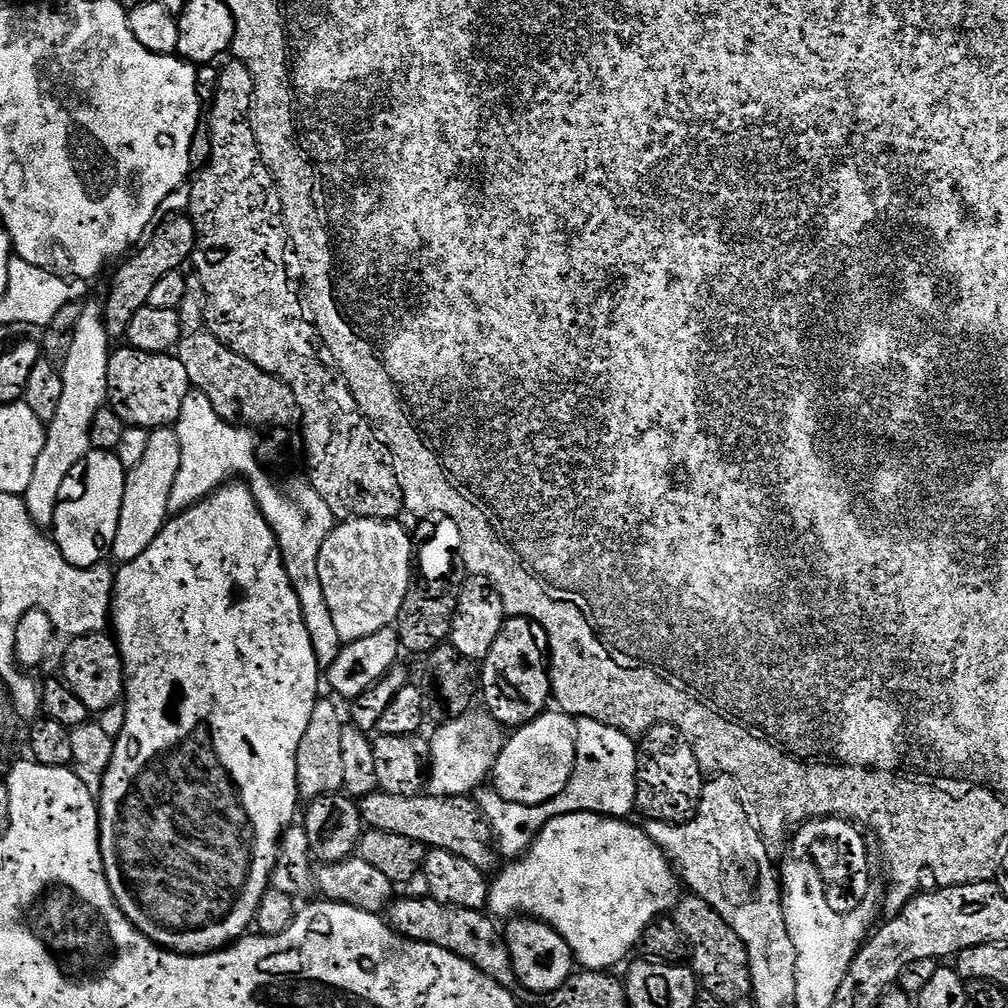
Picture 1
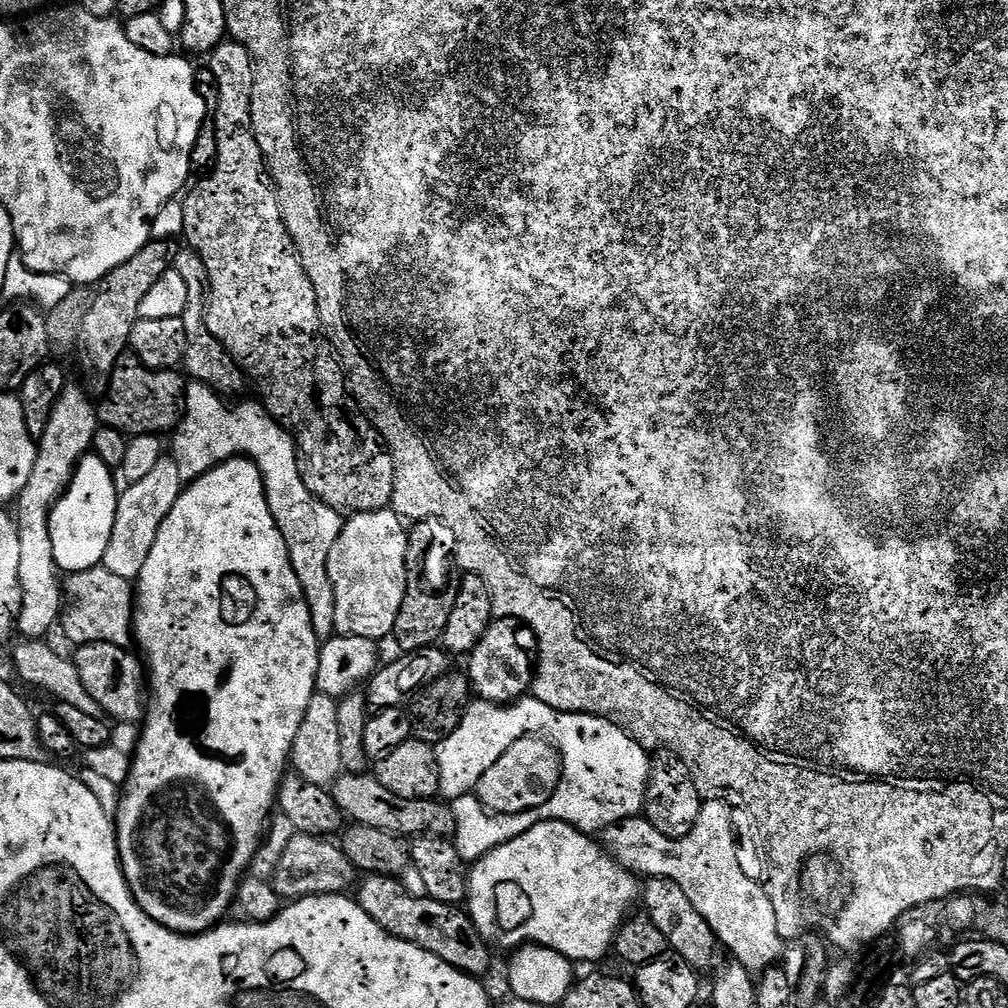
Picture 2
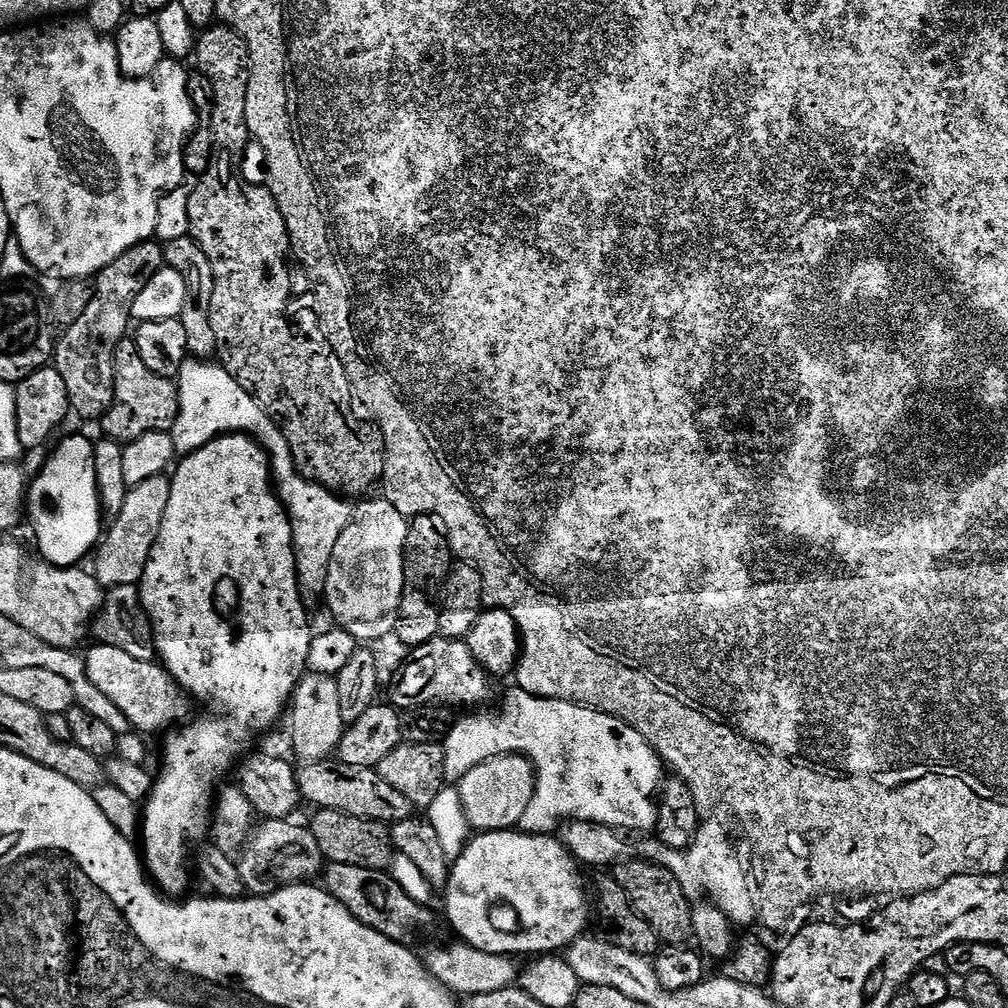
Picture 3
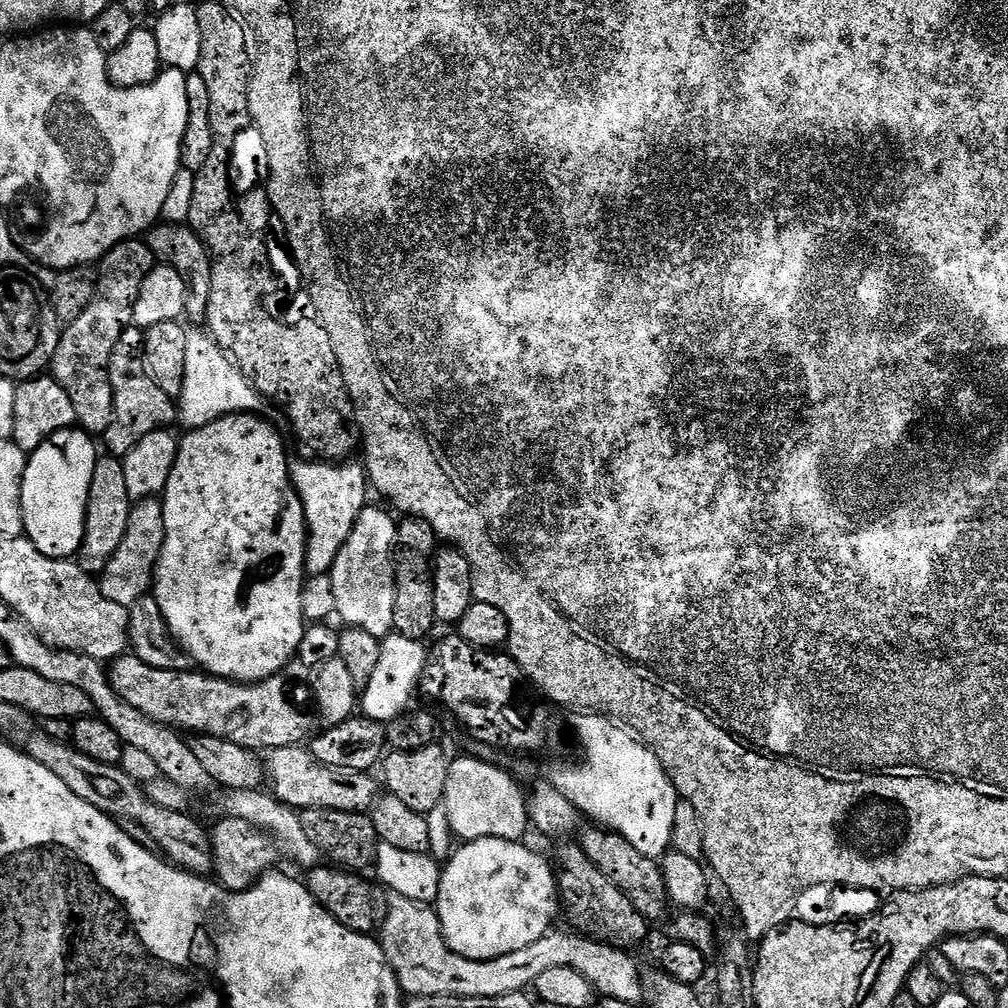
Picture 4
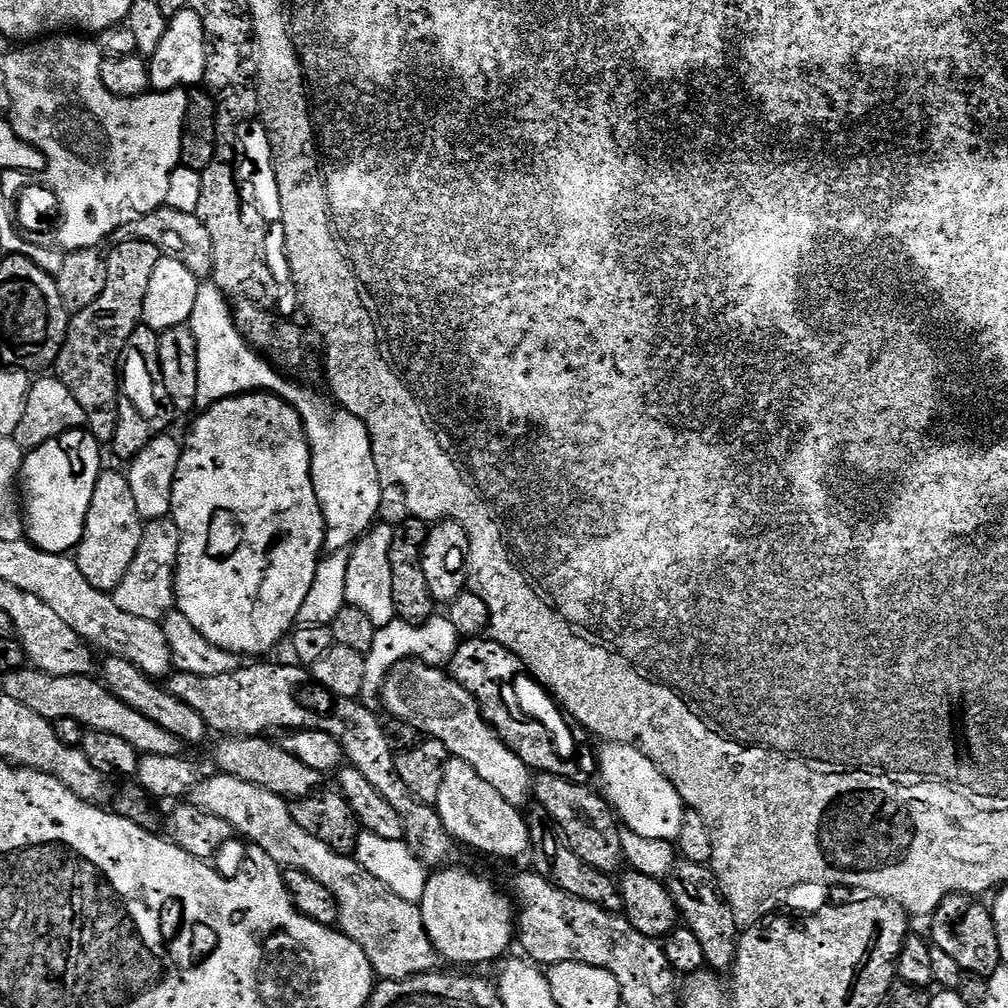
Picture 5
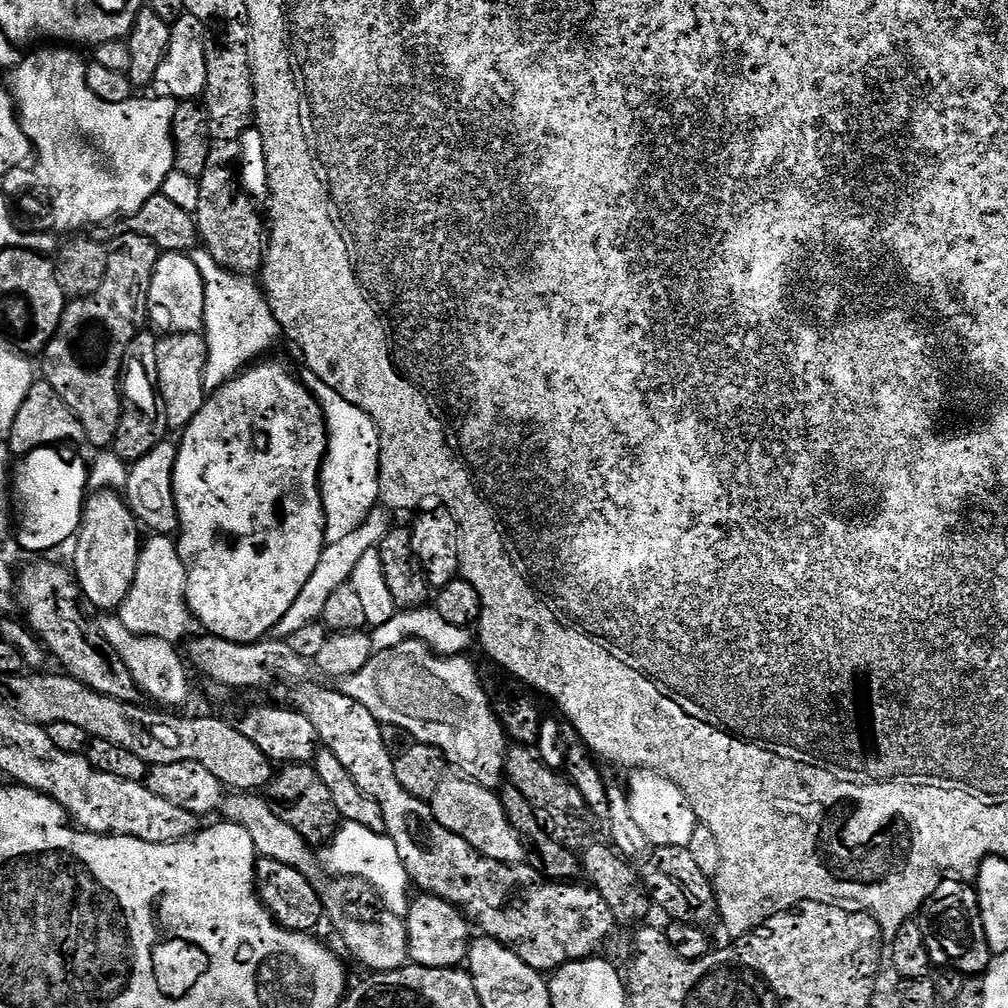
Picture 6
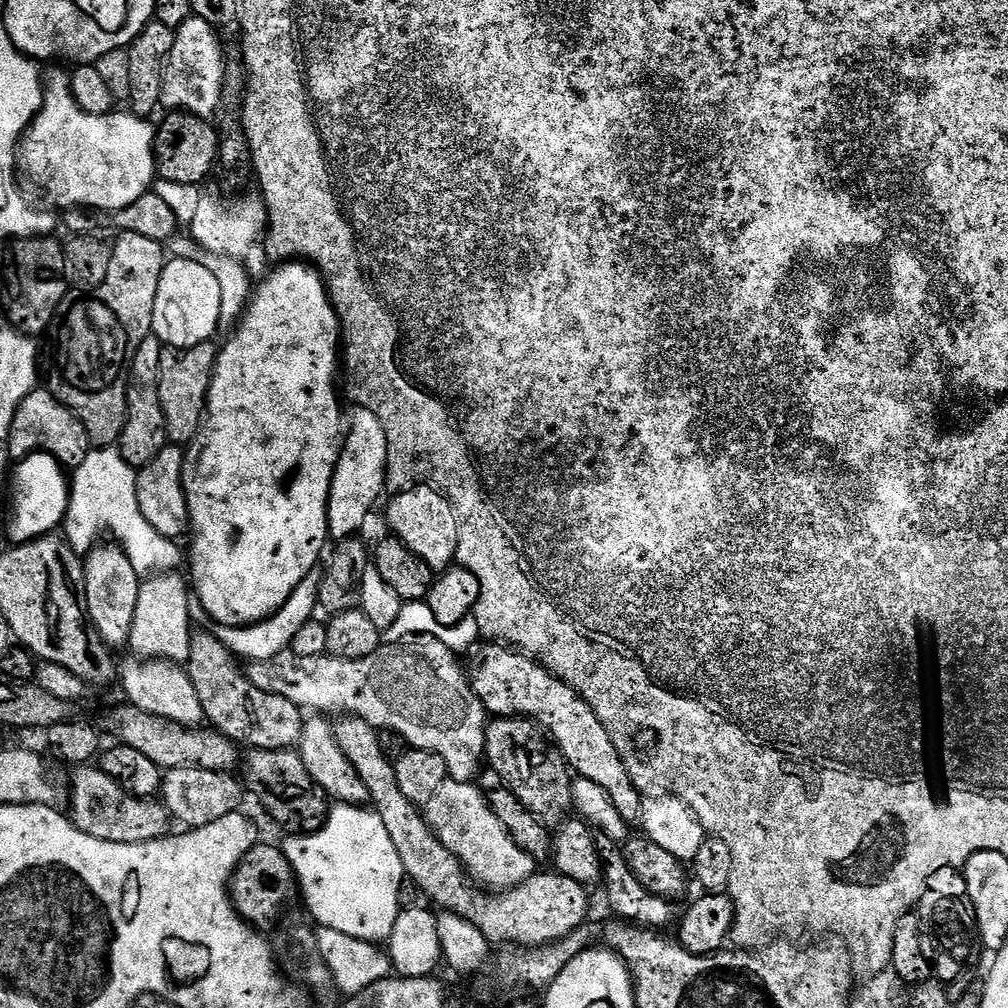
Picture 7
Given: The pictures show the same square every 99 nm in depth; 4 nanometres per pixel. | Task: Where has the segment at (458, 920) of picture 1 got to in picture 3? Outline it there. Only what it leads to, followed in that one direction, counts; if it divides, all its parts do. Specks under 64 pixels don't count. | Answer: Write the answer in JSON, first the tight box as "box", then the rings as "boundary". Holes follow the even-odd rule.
{"box":[322,863,432,941],"boundary":[[[329,863],[322,882],[325,891],[346,906],[360,922],[391,940],[407,941],[407,936],[432,924],[431,907],[414,902],[414,898],[410,898],[410,894],[406,894],[387,871],[368,870],[366,867],[349,866],[346,863]]]}

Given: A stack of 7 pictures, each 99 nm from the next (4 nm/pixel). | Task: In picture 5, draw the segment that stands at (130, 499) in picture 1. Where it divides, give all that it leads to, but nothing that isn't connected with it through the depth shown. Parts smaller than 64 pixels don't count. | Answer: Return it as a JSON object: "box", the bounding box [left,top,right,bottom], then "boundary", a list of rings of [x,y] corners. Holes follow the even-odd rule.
{"box":[111,519,180,621],"boundary":[[[172,519],[149,520],[144,525],[142,542],[138,542],[138,554],[126,570],[126,578],[111,593],[118,610],[134,614],[134,618],[163,621],[173,611],[176,602],[176,559],[180,545],[180,531]]]}

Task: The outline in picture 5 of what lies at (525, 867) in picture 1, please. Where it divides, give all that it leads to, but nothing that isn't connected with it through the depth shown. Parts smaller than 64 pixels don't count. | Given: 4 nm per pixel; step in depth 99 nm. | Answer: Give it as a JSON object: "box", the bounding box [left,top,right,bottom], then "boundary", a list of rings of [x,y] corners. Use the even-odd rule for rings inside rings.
{"box":[420,867,514,964],"boundary":[[[445,867],[443,870],[436,870],[431,873],[426,882],[426,890],[422,894],[420,899],[420,913],[422,914],[422,922],[426,926],[426,934],[430,938],[430,942],[436,948],[436,953],[443,958],[445,961],[448,960],[452,964],[488,964],[491,960],[496,960],[504,951],[507,950],[511,944],[514,944],[514,904],[511,899],[508,900],[487,880],[484,876],[475,876],[472,872],[467,872],[464,868],[448,868]]]}

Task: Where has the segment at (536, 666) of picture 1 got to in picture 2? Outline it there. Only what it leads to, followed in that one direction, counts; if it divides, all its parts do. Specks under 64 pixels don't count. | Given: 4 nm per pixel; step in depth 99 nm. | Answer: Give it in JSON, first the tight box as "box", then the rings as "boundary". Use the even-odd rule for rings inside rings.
{"box":[466,616,537,704],"boundary":[[[501,616],[493,619],[486,630],[486,634],[478,642],[478,646],[467,657],[466,675],[472,682],[475,695],[492,704],[511,704],[521,699],[532,687],[534,657],[537,652],[536,636],[524,621],[515,620],[513,616]]]}

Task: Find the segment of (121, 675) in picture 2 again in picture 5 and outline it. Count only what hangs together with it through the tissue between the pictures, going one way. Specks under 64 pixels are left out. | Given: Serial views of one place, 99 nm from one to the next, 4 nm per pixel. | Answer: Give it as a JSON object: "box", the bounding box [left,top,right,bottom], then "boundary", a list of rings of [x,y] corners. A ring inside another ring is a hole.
{"box":[166,662,454,866],"boundary":[[[248,662],[230,674],[217,674],[211,678],[173,671],[167,677],[166,687],[170,694],[174,694],[174,698],[182,698],[182,702],[186,702],[186,706],[194,706],[194,710],[198,710],[198,714],[202,714],[202,718],[207,722],[209,729],[213,733],[220,732],[216,734],[224,738],[233,736],[267,737],[272,734],[268,732],[276,732],[279,728],[284,728],[283,730],[319,729],[321,732],[330,734],[342,746],[347,763],[351,767],[357,768],[366,777],[366,782],[370,782],[370,786],[374,786],[374,790],[378,790],[378,794],[382,794],[382,798],[386,798],[386,802],[390,802],[390,806],[394,806],[394,810],[398,810],[398,814],[404,823],[404,840],[408,849],[426,866],[443,865],[445,863],[445,861],[443,862],[444,855],[447,854],[448,847],[453,847],[454,841],[448,835],[448,831],[444,829],[444,824],[440,820],[440,815],[436,813],[435,807],[431,804],[423,804],[421,800],[415,800],[410,794],[410,790],[406,790],[406,782],[402,782],[402,778],[398,778],[396,756],[388,741],[388,733],[382,720],[380,724],[379,718],[372,713],[373,709],[359,699],[346,700],[340,698],[335,701],[336,705],[333,706],[332,712],[326,713],[320,720],[319,714],[314,709],[307,708],[296,697],[296,688],[302,687],[304,683],[309,683],[310,680],[309,673],[299,663],[260,663],[264,662]]]}

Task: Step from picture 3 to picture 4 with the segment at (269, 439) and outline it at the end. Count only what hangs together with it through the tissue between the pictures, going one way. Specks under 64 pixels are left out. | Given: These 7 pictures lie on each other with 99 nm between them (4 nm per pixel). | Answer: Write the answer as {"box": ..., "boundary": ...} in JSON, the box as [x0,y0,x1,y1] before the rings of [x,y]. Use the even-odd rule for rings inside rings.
{"box":[178,330,370,577],"boundary":[[[192,330],[186,338],[186,374],[184,386],[178,393],[178,420],[188,430],[210,426],[215,420],[233,416],[236,412],[256,414],[266,404],[255,383],[241,372],[235,360],[215,339],[207,331],[204,332]],[[309,459],[309,464],[291,465],[292,482],[304,503],[304,517],[308,520],[308,553],[304,566],[309,577],[327,576],[338,558],[338,550],[350,538],[360,512],[369,503],[370,481],[359,463],[321,462]]]}

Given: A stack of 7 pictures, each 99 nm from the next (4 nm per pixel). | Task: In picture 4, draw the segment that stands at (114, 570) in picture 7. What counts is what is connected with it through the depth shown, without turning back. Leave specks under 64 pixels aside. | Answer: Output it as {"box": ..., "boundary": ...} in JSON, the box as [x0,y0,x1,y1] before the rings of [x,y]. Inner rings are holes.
{"box":[78,454,134,573],"boundary":[[[111,454],[101,455],[94,466],[92,485],[88,495],[88,527],[78,553],[79,563],[85,572],[103,573],[109,558],[116,553],[118,546],[122,546],[122,538],[126,538],[133,507],[134,502],[130,498],[130,489],[126,486],[123,459]]]}

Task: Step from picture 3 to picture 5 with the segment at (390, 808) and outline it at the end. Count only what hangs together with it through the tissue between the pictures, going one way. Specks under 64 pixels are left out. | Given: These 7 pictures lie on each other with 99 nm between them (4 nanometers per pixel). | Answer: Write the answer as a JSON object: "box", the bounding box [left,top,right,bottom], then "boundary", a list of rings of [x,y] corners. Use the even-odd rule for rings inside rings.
{"box":[216,736,321,798],"boundary":[[[233,736],[217,741],[216,764],[223,775],[242,778],[242,782],[262,786],[262,790],[270,790],[285,798],[308,796],[321,787],[321,772],[310,770],[306,762],[298,762],[298,758],[294,758],[294,754],[290,754],[279,743],[271,744],[271,739],[263,736]]]}

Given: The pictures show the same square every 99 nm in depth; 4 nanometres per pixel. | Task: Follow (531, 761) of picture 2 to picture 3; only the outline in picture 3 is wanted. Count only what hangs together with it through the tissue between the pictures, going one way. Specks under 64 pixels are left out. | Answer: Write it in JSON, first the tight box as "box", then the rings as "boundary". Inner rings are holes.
{"box":[458,754,536,832],"boundary":[[[523,754],[495,756],[471,768],[459,777],[458,789],[465,816],[473,829],[480,832],[507,832],[521,823],[536,794],[536,769]]]}

